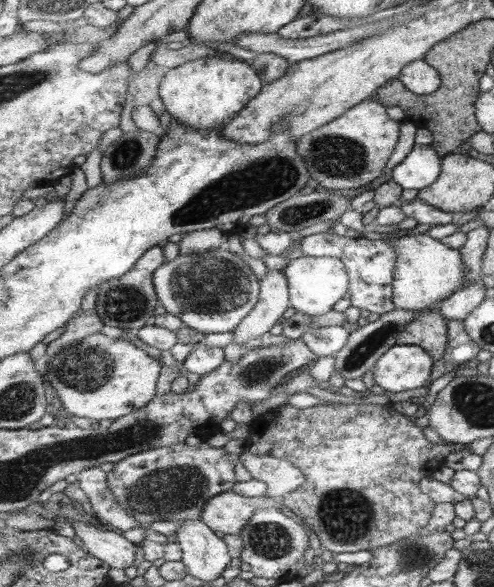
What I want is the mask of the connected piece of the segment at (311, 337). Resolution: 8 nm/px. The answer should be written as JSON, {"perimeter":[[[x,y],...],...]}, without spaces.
{"perimeter":[[[333,325],[325,328],[314,326],[304,332],[302,341],[316,353],[317,358],[337,355],[349,342],[351,327],[348,325]]]}

